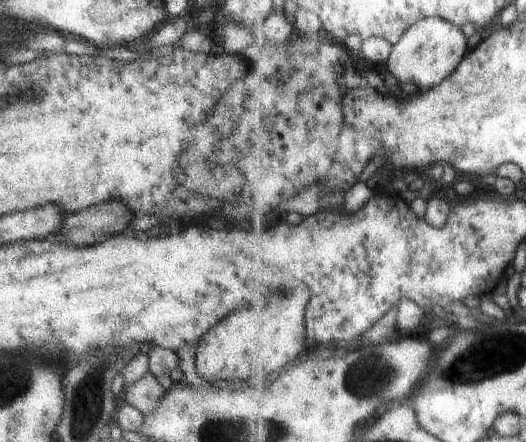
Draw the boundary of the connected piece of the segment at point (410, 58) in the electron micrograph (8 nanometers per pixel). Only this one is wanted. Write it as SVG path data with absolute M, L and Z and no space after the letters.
M422 18L416 26L411 26L408 32L404 34L402 41L394 45L394 52L388 62L390 72L394 72L402 82L418 84L418 86L440 86L442 80L446 78L463 64L464 58L470 52L468 46L468 36L464 34L464 30L448 20L440 20L440 18Z

